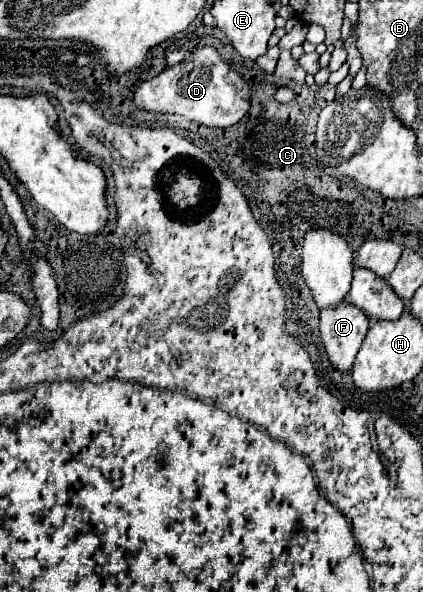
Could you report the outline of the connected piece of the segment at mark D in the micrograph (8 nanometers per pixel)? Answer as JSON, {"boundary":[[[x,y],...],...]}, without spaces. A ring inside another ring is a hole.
{"boundary":[[[199,47],[185,61],[167,67],[157,77],[145,81],[135,93],[135,105],[145,111],[177,113],[209,127],[229,127],[241,121],[251,107],[251,87],[233,71],[215,47]]]}

